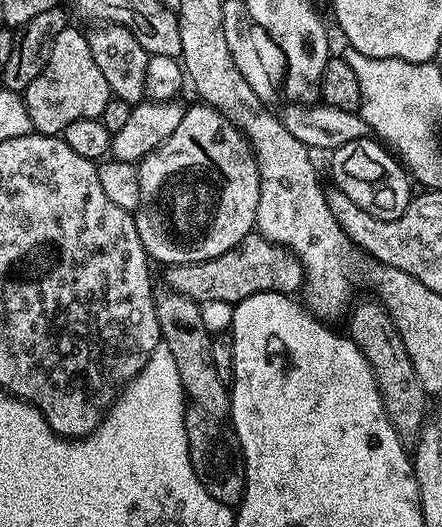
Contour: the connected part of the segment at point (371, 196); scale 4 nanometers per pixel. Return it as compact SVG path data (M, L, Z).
M363 138L334 150L333 183L362 210L381 220L395 220L412 199L410 178L399 159L377 139Z

